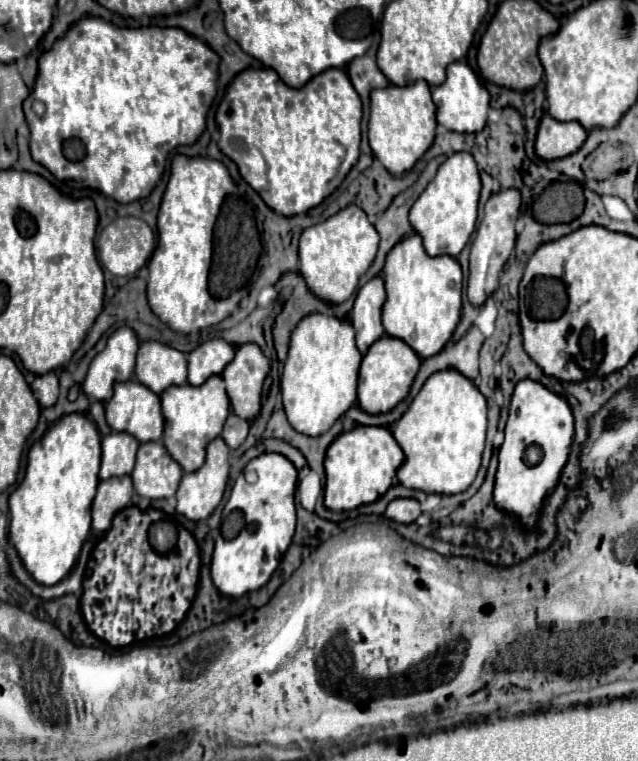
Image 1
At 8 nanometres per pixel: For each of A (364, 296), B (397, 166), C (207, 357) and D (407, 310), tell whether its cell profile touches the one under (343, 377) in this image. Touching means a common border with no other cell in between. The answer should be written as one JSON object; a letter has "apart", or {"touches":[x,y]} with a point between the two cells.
{"A":{"touches":[355,337]},"B":"apart","C":"apart","D":"apart"}

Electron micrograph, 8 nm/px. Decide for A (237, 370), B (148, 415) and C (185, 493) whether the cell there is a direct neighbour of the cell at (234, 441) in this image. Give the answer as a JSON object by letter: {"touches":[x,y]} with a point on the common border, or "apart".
{"A":{"touches":[240,416]},"B":"apart","C":{"touches":[225,443]}}

